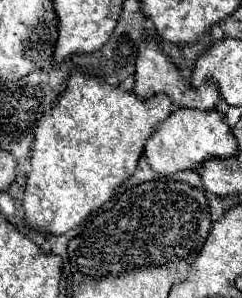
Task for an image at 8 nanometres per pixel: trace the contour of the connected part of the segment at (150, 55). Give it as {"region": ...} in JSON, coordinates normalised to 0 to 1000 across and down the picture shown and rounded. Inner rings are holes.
{"region":[[[599,117],[591,144],[574,151],[566,211],[558,211],[558,312],[574,326],[616,326],[640,312],[690,312],[731,359],[781,359],[781,366],[880,366],[905,332],[905,299],[880,272],[847,272],[831,292],[789,292],[740,245],[740,232],[715,218],[715,205],[674,178],[657,158],[657,138],[624,117]]]}

